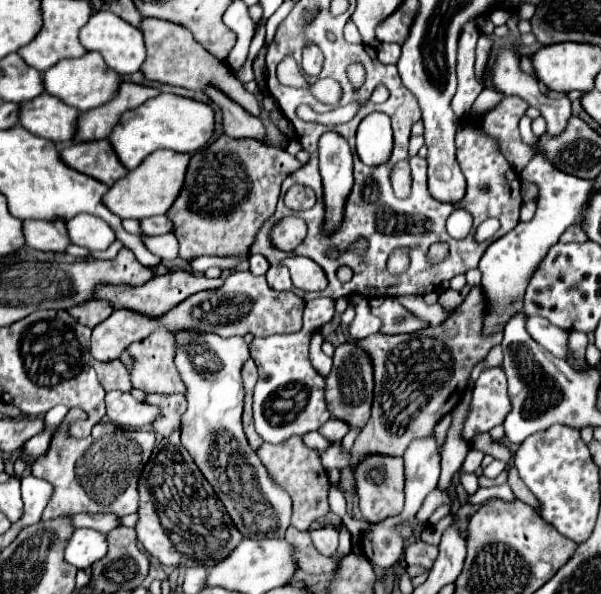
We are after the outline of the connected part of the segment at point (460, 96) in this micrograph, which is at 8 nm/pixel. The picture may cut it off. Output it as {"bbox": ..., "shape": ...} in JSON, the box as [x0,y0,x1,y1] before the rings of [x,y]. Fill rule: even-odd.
{"bbox":[452,21,484,119],"shape":[[[476,21],[466,23],[460,43],[457,48],[456,73],[458,89],[452,99],[452,111],[462,119],[470,113],[474,99],[480,95],[484,85],[476,79],[474,73],[474,59],[476,59],[476,41],[478,41],[478,27]]]}

